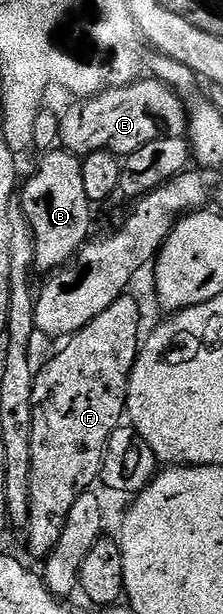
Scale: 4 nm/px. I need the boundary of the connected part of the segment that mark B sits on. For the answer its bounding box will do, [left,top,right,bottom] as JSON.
[19,148,94,272]

